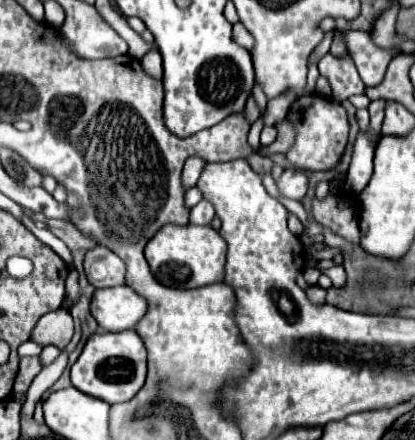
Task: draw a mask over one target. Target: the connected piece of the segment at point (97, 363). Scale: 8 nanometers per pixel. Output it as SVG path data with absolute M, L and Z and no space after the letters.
M119 331L119 333L95 333L89 337L83 353L71 367L71 383L79 391L103 399L109 405L129 401L143 387L147 375L147 351L143 339L137 331Z

